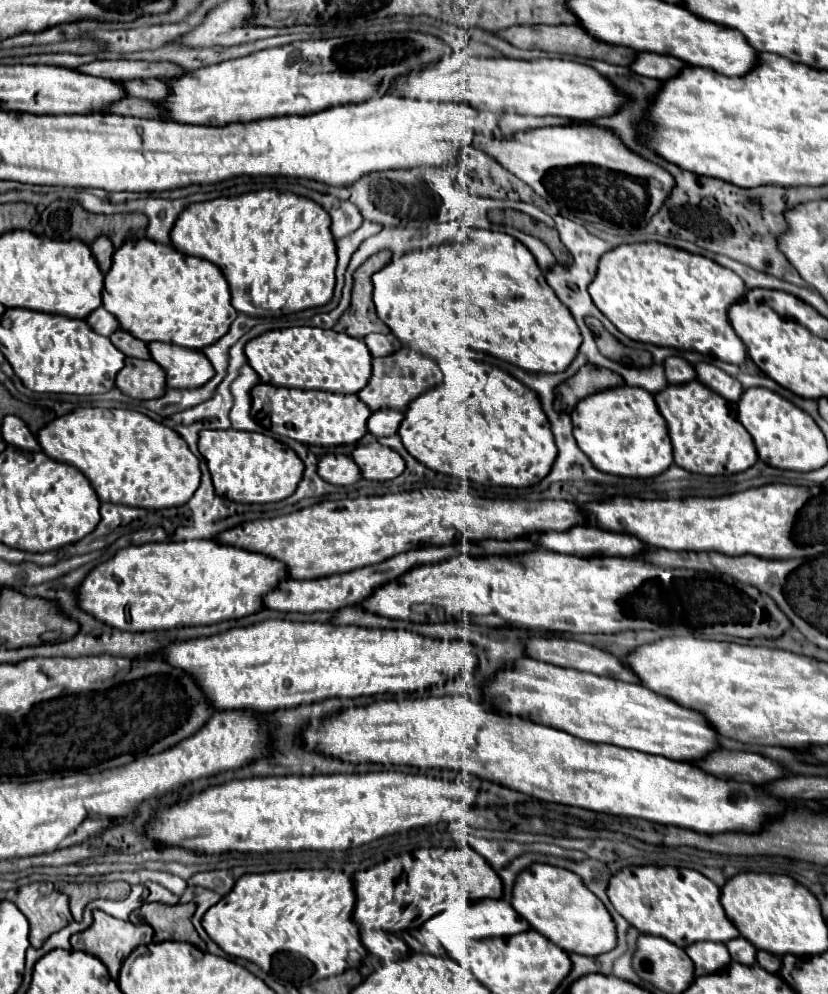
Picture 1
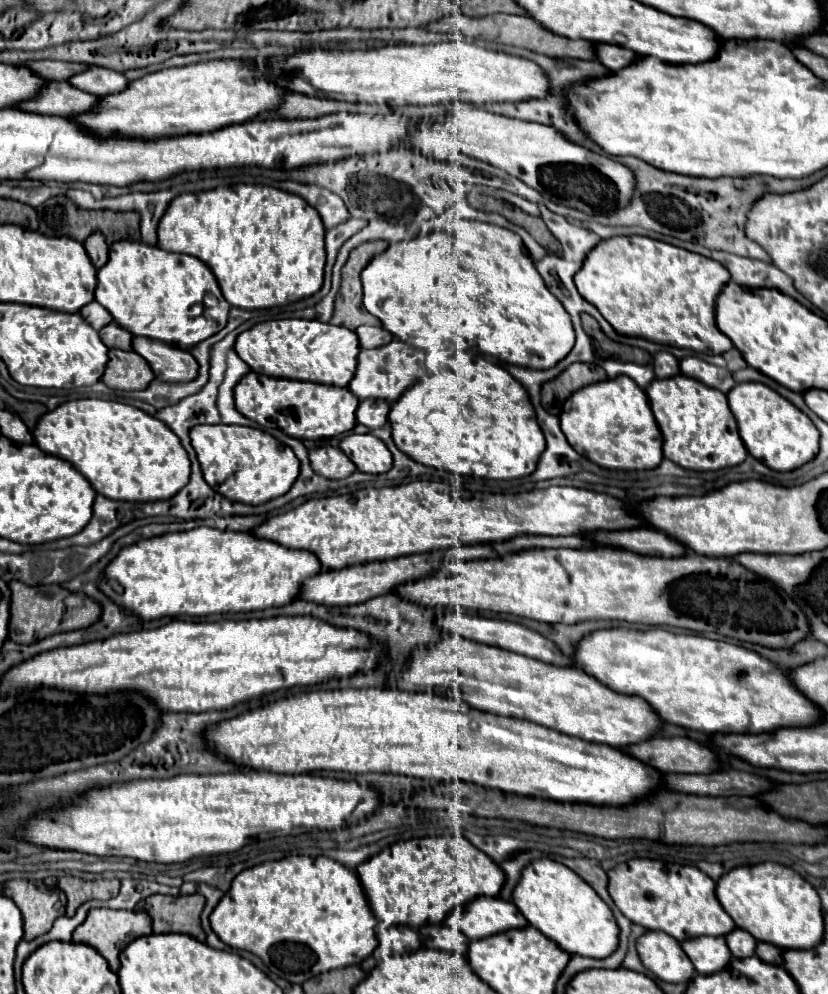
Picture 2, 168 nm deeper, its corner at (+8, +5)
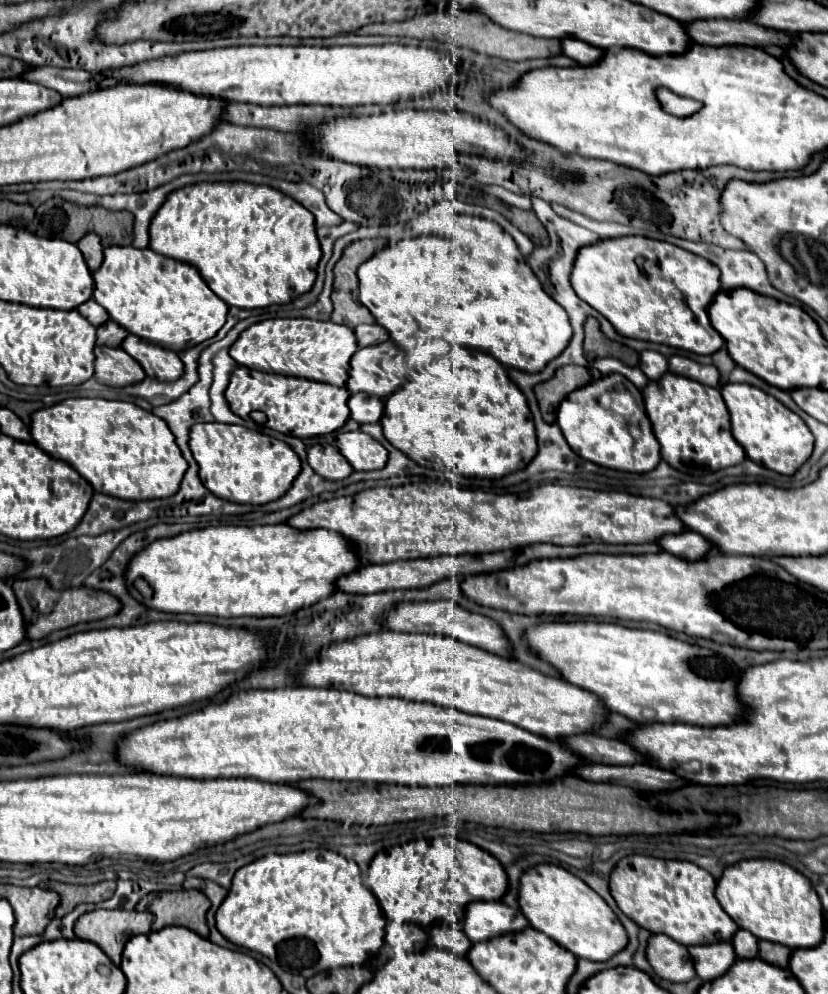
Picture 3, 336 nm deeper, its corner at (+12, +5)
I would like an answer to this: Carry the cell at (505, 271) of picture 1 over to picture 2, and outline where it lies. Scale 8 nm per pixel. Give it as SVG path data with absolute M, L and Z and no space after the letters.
M474 222L472 236L432 232L422 238L390 244L386 252L376 256L364 268L362 286L366 310L376 316L396 338L420 350L448 344L452 334L456 334L462 336L470 346L476 346L480 352L496 356L502 362L546 370L560 362L574 346L574 328L570 316L556 296L552 296L552 292L546 288L520 236L494 224Z

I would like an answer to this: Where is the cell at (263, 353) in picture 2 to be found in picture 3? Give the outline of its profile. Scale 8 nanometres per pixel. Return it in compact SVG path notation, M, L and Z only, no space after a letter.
M276 318L252 324L246 328L236 344L230 348L230 356L248 368L298 376L306 380L326 382L332 386L346 386L350 358L358 350L354 330L344 324L318 322L308 318Z

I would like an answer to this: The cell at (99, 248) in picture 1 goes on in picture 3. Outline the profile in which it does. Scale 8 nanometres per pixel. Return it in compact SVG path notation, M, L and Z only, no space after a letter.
M86 234L86 236L78 242L78 248L82 250L88 268L90 268L92 272L98 270L100 264L102 264L102 260L104 260L104 256L102 256L102 244L100 244L98 234Z

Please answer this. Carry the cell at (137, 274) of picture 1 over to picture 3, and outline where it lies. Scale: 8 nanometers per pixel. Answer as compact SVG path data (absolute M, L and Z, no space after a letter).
M110 246L104 250L104 264L92 274L94 276L94 300L106 308L110 318L126 328L130 334L144 340L156 342L168 350L180 352L192 348L204 340L210 340L226 322L228 306L204 284L200 272L190 264L166 258L152 252L150 248L138 250L132 246Z

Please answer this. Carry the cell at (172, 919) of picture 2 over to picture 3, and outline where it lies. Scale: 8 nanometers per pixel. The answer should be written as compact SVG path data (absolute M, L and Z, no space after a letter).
M200 890L160 892L148 906L148 910L154 914L152 930L160 930L166 926L186 926L196 934L208 938L208 908L210 900Z

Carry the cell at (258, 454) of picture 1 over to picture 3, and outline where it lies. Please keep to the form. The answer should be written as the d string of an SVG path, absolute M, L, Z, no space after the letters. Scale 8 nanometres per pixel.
M194 424L190 450L200 466L204 486L214 496L238 504L260 506L282 498L302 470L298 454L286 442L236 424Z

